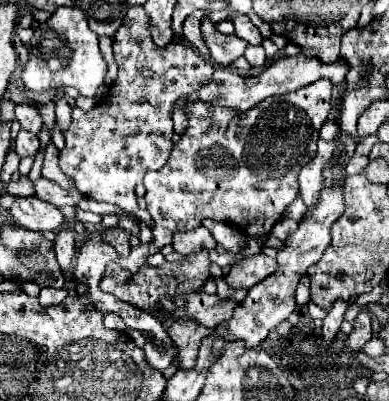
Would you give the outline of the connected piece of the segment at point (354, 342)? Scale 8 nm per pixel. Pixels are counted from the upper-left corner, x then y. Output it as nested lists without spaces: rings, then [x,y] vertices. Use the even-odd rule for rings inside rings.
[[[359,312],[359,316],[355,318],[355,328],[353,332],[347,336],[345,346],[351,348],[353,352],[357,352],[365,342],[371,340],[371,314],[367,312]]]

